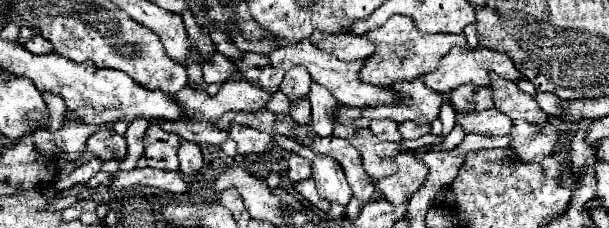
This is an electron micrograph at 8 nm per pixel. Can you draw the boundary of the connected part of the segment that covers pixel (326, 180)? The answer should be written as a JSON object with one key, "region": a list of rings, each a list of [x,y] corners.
{"region":[[[272,133],[272,135],[274,135],[276,145],[280,145],[282,149],[292,151],[296,155],[302,155],[310,161],[312,177],[316,181],[316,189],[318,189],[320,197],[324,197],[330,203],[348,205],[348,201],[352,199],[352,189],[344,177],[344,171],[340,169],[340,165],[336,165],[336,161],[308,149],[306,145],[296,143],[296,139],[288,139],[280,133]]]}

